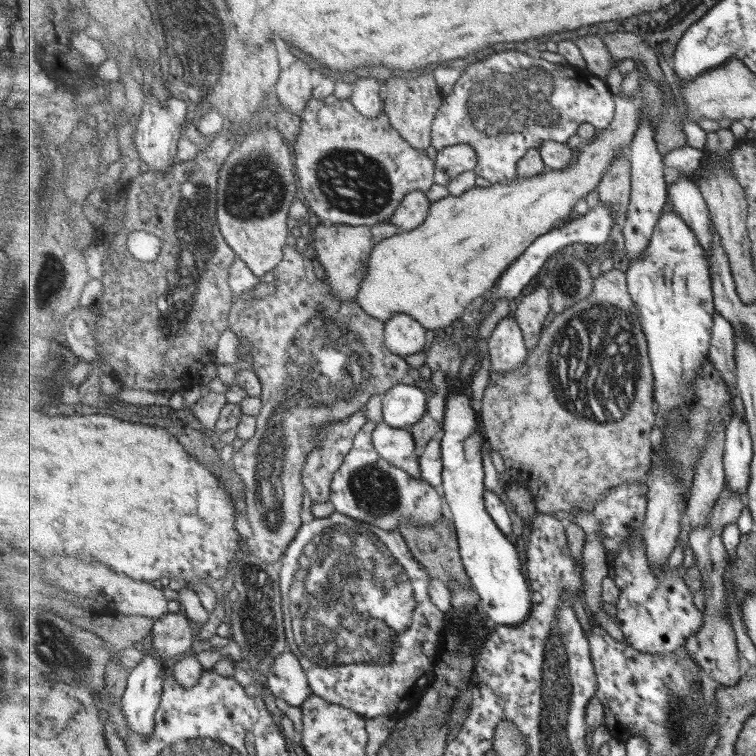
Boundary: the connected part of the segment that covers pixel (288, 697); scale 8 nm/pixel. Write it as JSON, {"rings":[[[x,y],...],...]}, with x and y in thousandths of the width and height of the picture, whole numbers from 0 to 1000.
{"rings":[[[386,860],[366,868],[352,897],[360,918],[386,935],[398,937],[415,917],[396,869]]]}

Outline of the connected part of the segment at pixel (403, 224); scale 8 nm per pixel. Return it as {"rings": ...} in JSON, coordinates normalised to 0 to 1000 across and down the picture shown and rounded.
{"rings":[[[549,251],[538,257],[528,275],[522,278],[515,294],[528,299],[533,307],[541,307],[557,299],[570,278],[570,265],[558,251]]]}

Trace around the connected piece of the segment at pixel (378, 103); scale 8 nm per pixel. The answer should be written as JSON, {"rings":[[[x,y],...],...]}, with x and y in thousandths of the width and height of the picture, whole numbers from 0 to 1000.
{"rings":[[[475,103],[467,106],[470,120],[464,135],[485,157],[499,157],[508,148],[509,134],[504,132],[504,116],[496,103]]]}

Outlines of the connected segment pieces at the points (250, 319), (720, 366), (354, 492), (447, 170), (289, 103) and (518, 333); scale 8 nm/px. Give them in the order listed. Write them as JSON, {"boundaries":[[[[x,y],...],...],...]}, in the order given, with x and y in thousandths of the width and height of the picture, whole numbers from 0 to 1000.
{"boundaries":[[[[390,316],[380,321],[376,343],[356,365],[365,378],[361,388],[347,394],[335,392],[333,382],[320,388],[304,410],[304,434],[313,444],[329,450],[335,488],[348,508],[343,525],[347,540],[337,552],[339,571],[329,582],[316,587],[308,599],[313,627],[324,640],[327,659],[325,684],[333,709],[324,714],[331,733],[369,746],[384,720],[396,706],[405,688],[401,679],[398,627],[409,598],[417,593],[427,563],[462,556],[480,540],[492,524],[508,522],[526,508],[546,509],[557,504],[557,492],[536,479],[533,471],[517,464],[511,454],[511,427],[480,407],[472,397],[454,398],[443,393],[443,382],[433,372],[433,356],[422,343],[411,344],[390,325]]],[[[951,413],[944,414],[944,429],[943,438],[940,442],[940,460],[939,460],[939,476],[944,481],[944,487],[950,491],[950,495],[956,497],[959,508],[964,511],[964,516],[974,522],[976,528],[975,516],[975,475],[972,475],[972,463],[975,463],[975,456],[972,456],[972,434],[956,417]]],[[[485,558],[470,578],[468,591],[438,639],[437,663],[446,677],[464,683],[471,690],[480,690],[497,702],[528,702],[528,694],[533,689],[575,694],[586,684],[582,647],[562,635],[552,635],[537,620],[525,619],[522,614],[501,603],[495,585],[499,562],[499,558]]],[[[602,190],[579,201],[575,214],[575,243],[591,243],[607,230],[630,226],[632,204],[623,190]]],[[[396,79],[385,90],[372,93],[365,123],[369,135],[385,152],[401,155],[407,136],[415,128],[411,90]]],[[[681,415],[671,417],[659,426],[640,460],[647,466],[652,489],[673,489],[673,492],[693,484],[701,466]]]]}

